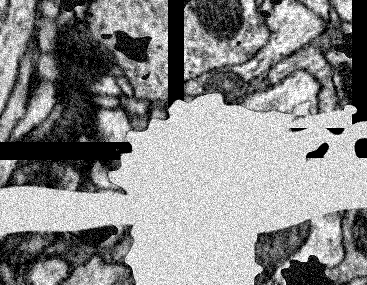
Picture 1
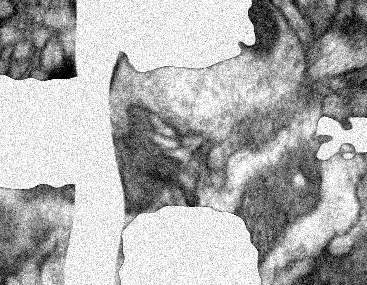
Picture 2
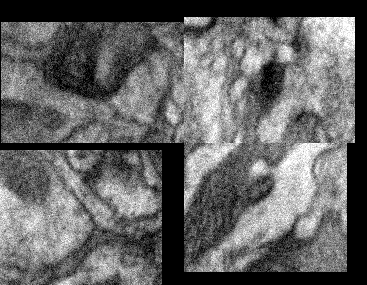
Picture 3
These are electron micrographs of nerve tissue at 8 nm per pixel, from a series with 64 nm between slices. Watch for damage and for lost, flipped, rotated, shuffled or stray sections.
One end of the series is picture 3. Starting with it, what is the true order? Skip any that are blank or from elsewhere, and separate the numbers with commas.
3, 2, 1

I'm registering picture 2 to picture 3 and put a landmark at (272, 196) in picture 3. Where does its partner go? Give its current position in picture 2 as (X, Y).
(314, 212)

